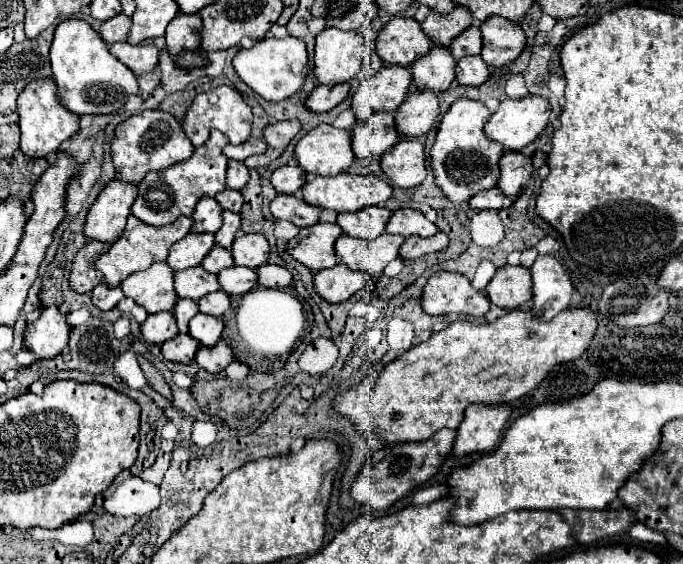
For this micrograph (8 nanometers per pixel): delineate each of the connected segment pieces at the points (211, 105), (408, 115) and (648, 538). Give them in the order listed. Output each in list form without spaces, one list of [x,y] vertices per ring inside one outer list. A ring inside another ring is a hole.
[[[218,86],[218,88],[212,88],[208,92],[202,92],[194,98],[192,106],[188,108],[186,116],[184,116],[184,122],[182,122],[182,128],[186,132],[186,136],[190,138],[190,142],[194,146],[202,146],[206,140],[208,140],[208,134],[212,128],[224,132],[230,140],[230,144],[242,144],[248,140],[250,136],[250,128],[252,128],[252,110],[250,106],[244,102],[244,98],[238,94],[236,88],[232,86]]]
[[[410,90],[408,98],[396,112],[396,130],[408,138],[426,136],[440,114],[438,96],[430,90]]]
[[[634,522],[628,530],[628,534],[634,538],[634,540],[644,540],[644,542],[654,542],[654,544],[664,544],[666,538],[656,532],[656,530],[650,530],[648,526],[644,526],[642,522]]]

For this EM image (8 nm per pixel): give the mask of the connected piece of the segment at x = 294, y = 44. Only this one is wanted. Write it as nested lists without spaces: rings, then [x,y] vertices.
[[[286,36],[282,40],[278,38],[264,38],[260,42],[256,42],[252,48],[242,48],[234,60],[234,70],[238,72],[238,76],[264,100],[268,102],[282,102],[284,98],[294,96],[300,86],[306,80],[308,74],[308,54],[306,54],[306,46],[302,40]]]

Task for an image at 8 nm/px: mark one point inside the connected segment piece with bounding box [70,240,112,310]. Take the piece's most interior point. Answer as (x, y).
(84, 278)

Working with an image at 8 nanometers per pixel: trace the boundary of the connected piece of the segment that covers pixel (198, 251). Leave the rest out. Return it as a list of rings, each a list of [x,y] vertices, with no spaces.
[[[188,232],[180,242],[176,242],[170,248],[170,256],[166,262],[172,270],[186,270],[198,266],[204,260],[204,256],[212,250],[212,246],[214,246],[214,234]]]

